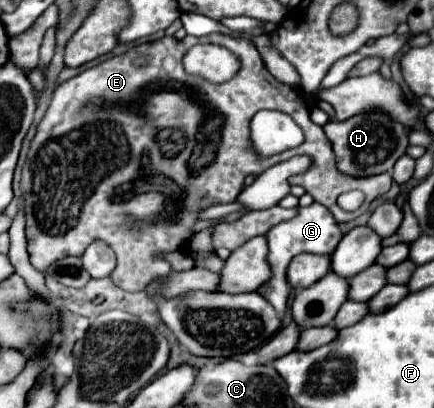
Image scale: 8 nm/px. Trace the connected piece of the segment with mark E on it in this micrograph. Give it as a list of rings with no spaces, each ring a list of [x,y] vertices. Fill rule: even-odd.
[[[215,32],[199,38],[163,38],[133,46],[123,56],[109,58],[99,66],[89,68],[79,76],[59,84],[53,92],[53,100],[43,120],[37,126],[37,134],[31,140],[27,160],[21,170],[21,192],[25,200],[23,212],[27,218],[25,232],[31,264],[39,272],[43,272],[47,266],[51,266],[51,262],[65,256],[81,256],[91,242],[103,240],[107,242],[107,246],[113,248],[117,256],[117,268],[111,272],[109,278],[127,292],[139,292],[153,278],[171,272],[171,264],[165,262],[161,254],[177,252],[185,246],[189,248],[189,242],[195,236],[193,226],[199,222],[199,212],[203,210],[203,200],[207,200],[209,206],[235,202],[247,176],[259,176],[273,164],[287,160],[295,154],[311,156],[313,168],[309,168],[301,176],[293,176],[289,182],[303,186],[319,204],[331,210],[337,222],[349,222],[361,216],[377,196],[387,194],[391,188],[391,176],[387,172],[377,176],[365,176],[363,186],[359,186],[359,178],[343,174],[337,168],[333,146],[323,134],[323,128],[311,122],[309,110],[299,100],[299,92],[271,76],[259,50],[251,40],[231,38],[227,34]],[[195,42],[223,44],[241,58],[241,70],[235,74],[235,78],[223,84],[211,84],[185,74],[181,58],[191,46],[195,46]],[[259,110],[279,110],[289,114],[303,128],[305,142],[293,150],[273,156],[255,154],[249,142],[249,124],[253,114]],[[349,190],[361,190],[365,194],[363,206],[355,212],[345,212],[337,206],[337,196]]]

